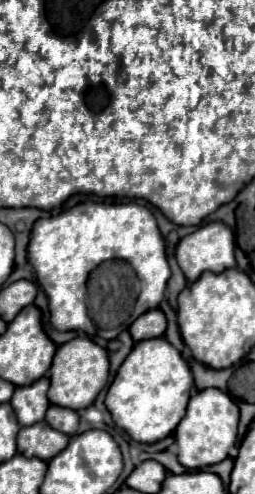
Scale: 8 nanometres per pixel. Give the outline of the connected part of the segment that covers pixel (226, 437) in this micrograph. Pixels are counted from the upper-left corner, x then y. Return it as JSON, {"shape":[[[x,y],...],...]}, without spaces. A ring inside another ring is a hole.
{"shape":[[[215,387],[193,393],[187,405],[187,413],[175,429],[179,463],[185,469],[199,469],[223,461],[237,441],[237,423],[239,423],[239,407],[229,393],[217,391]]]}

